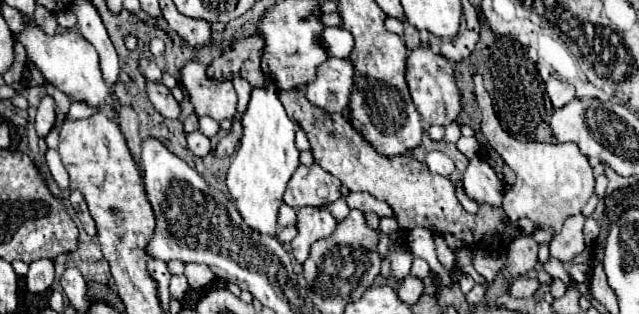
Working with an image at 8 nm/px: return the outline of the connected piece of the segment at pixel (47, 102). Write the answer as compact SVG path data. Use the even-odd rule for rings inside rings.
M47 95L41 99L39 107L37 107L37 117L35 117L35 129L39 137L45 137L51 127L55 125L55 103L53 99Z

